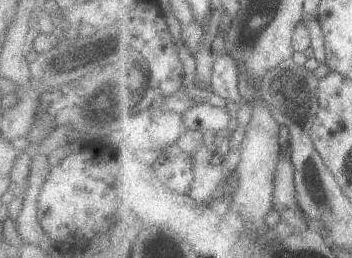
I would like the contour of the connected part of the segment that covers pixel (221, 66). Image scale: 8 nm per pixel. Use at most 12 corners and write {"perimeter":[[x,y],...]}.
{"perimeter":[[214,53],[215,92],[227,102],[244,98],[240,72],[229,53]]}

